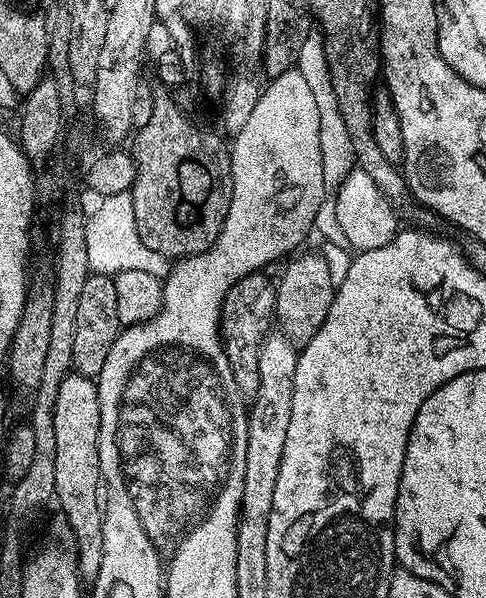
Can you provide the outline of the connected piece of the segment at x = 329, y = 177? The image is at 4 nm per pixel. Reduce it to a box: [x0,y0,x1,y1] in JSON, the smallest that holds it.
[296,28,356,190]

